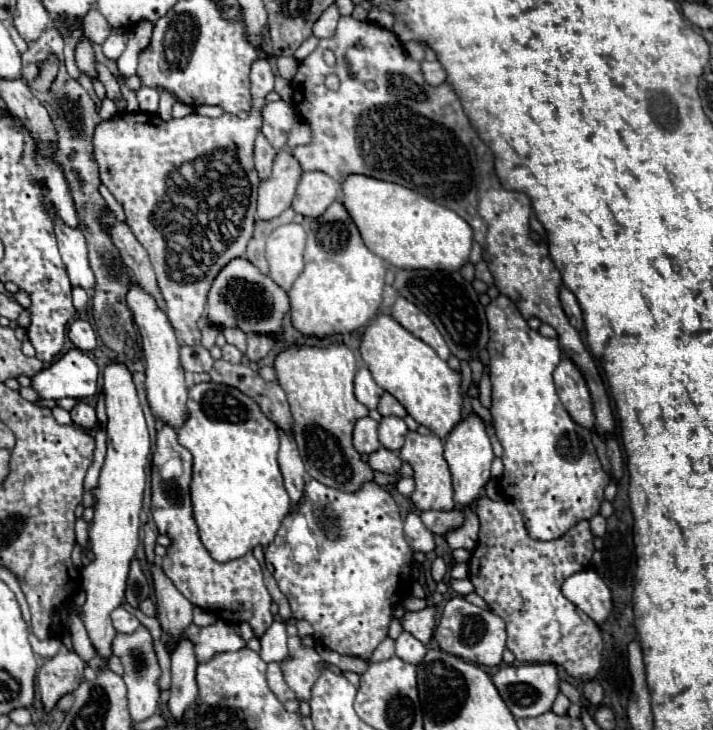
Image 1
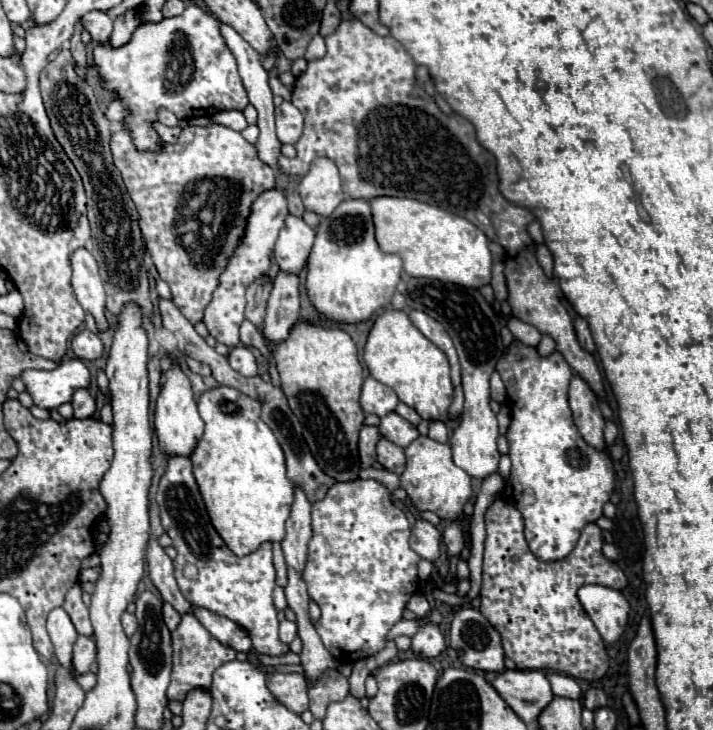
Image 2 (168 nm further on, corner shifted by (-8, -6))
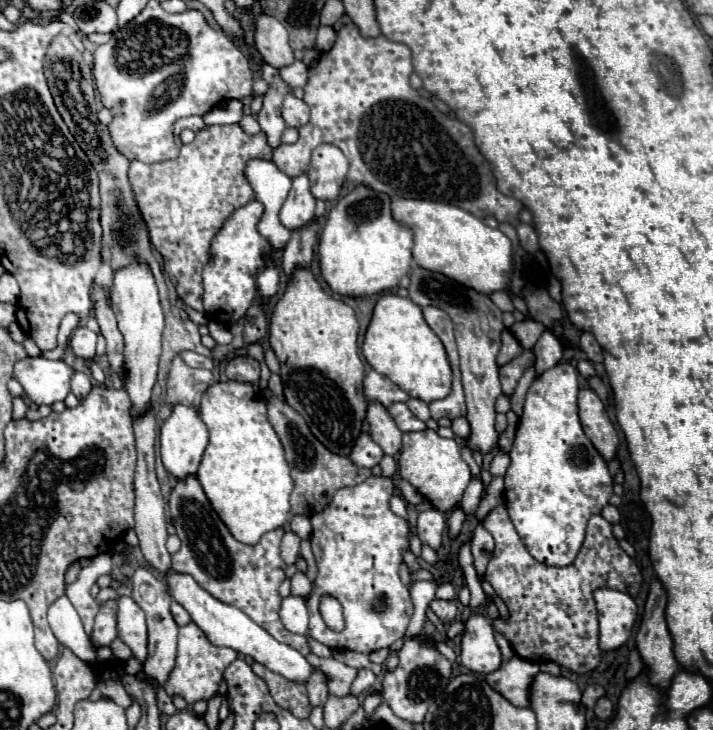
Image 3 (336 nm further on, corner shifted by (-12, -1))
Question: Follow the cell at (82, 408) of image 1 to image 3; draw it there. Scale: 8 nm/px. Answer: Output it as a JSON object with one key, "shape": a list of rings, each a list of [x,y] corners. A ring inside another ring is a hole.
{"shape":[[[76,372],[76,374],[72,376],[72,394],[82,402],[82,400],[88,396],[90,390],[92,390],[92,380],[90,380],[90,376],[86,376],[84,372]]]}

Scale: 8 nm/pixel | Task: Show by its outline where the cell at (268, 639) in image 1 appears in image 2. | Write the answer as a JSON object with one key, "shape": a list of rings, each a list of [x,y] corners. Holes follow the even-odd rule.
{"shape":[[[288,619],[280,621],[280,639],[284,643],[292,643],[292,639],[296,635],[298,635],[298,631],[296,631],[296,623],[294,621],[288,621]]]}

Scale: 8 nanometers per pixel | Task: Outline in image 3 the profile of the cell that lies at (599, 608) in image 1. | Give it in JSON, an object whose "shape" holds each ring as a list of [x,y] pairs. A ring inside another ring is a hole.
{"shape":[[[598,588],[594,592],[600,620],[600,648],[614,650],[622,646],[636,622],[636,602],[620,590]]]}

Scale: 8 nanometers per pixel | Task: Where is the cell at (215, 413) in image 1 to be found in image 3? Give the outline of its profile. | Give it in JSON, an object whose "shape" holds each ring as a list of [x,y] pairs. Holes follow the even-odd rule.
{"shape":[[[218,382],[210,386],[202,396],[200,418],[208,426],[210,442],[204,450],[200,468],[196,472],[212,508],[218,512],[222,522],[228,526],[230,534],[242,544],[256,544],[262,534],[282,528],[290,520],[290,492],[292,492],[292,478],[290,468],[284,458],[284,448],[280,438],[276,436],[274,428],[266,418],[266,404],[256,392],[252,384],[246,382]]]}

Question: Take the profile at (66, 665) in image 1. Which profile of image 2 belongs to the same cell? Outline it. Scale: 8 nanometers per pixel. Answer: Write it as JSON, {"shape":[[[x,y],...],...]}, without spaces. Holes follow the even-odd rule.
{"shape":[[[80,635],[74,645],[74,675],[90,671],[90,663],[96,659],[96,641],[94,635]]]}

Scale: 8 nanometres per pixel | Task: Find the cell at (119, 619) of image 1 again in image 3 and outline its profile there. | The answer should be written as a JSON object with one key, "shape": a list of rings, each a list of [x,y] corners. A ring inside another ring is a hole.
{"shape":[[[120,596],[120,600],[118,600],[118,638],[132,650],[134,658],[144,662],[144,658],[146,658],[146,620],[144,620],[144,612],[140,610],[140,606],[132,598],[126,598],[126,596]]]}

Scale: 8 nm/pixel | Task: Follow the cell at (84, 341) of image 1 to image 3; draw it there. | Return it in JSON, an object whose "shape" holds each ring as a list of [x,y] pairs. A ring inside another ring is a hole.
{"shape":[[[78,326],[76,332],[70,338],[70,348],[80,358],[94,358],[94,354],[96,354],[96,340],[98,340],[96,332],[88,330],[86,326]]]}

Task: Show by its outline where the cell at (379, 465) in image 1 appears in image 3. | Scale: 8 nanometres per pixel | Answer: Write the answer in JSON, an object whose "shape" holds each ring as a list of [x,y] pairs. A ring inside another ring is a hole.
{"shape":[[[370,402],[366,420],[370,422],[370,436],[372,436],[372,440],[388,456],[396,456],[400,452],[400,448],[402,448],[402,432],[398,430],[394,420],[390,418],[388,410],[382,404],[378,404],[378,402]]]}

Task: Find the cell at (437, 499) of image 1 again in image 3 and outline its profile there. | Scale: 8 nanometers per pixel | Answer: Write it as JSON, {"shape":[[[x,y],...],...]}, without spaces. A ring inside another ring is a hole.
{"shape":[[[428,428],[422,432],[404,434],[398,468],[402,480],[410,482],[440,512],[450,512],[454,506],[458,506],[466,486],[472,480],[470,468],[460,454],[460,444],[456,440],[442,438]]]}

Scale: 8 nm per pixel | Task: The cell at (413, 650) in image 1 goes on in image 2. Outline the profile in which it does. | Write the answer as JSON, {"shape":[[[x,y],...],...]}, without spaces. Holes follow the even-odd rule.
{"shape":[[[426,623],[418,629],[418,633],[412,637],[412,649],[414,653],[430,659],[430,657],[436,657],[440,655],[446,645],[444,645],[444,635],[440,633],[438,625],[434,623]]]}

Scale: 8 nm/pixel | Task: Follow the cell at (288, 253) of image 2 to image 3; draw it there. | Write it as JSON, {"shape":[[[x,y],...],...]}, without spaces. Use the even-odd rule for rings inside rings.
{"shape":[[[306,174],[296,176],[296,178],[292,180],[290,194],[288,194],[286,202],[282,204],[280,222],[282,222],[290,232],[302,230],[302,228],[306,228],[308,224],[314,222],[314,206],[316,206],[316,200],[314,200],[314,196],[310,194],[308,176],[306,176]]]}

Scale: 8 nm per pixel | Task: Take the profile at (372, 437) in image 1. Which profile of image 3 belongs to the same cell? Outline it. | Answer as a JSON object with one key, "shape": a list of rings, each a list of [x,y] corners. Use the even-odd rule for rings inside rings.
{"shape":[[[362,434],[354,448],[352,448],[352,454],[350,454],[350,460],[356,464],[356,466],[362,466],[362,468],[372,468],[376,464],[380,464],[384,452],[382,448],[370,438],[370,434]]]}

